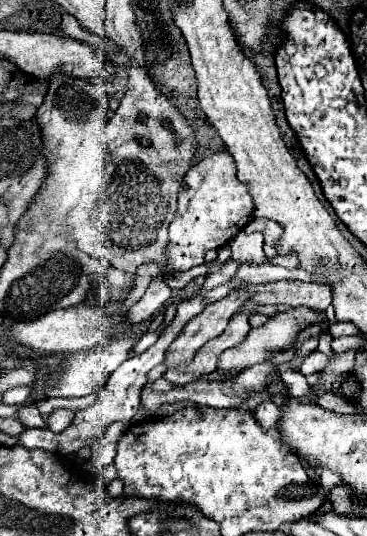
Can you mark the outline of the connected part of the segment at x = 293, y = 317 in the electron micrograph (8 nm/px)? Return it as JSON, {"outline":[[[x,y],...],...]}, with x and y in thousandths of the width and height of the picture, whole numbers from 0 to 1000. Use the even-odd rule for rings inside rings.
{"outline":[[[796,573],[779,584],[752,584],[747,591],[736,591],[736,599],[719,610],[687,614],[676,621],[676,629],[649,647],[610,655],[594,670],[594,688],[621,692],[621,688],[638,688],[638,685],[687,685],[692,677],[730,674],[757,651],[768,651],[774,644],[785,644],[807,629],[807,618],[817,614],[817,603],[872,603],[872,599],[883,599],[883,595],[845,573]]]}

